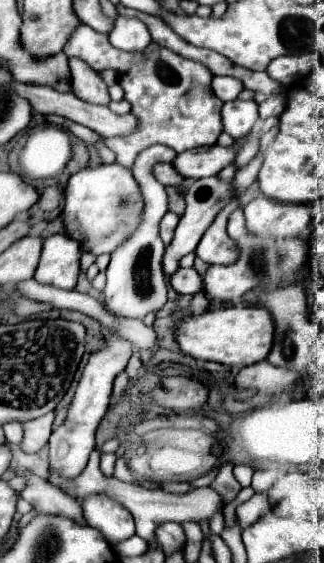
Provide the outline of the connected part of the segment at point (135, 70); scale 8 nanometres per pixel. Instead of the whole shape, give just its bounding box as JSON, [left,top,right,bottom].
[63,24,223,168]

